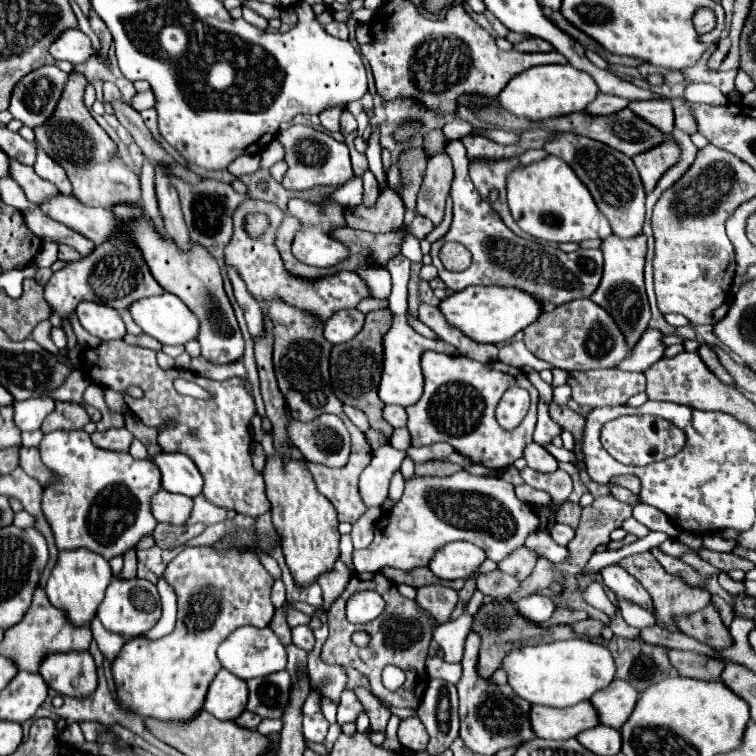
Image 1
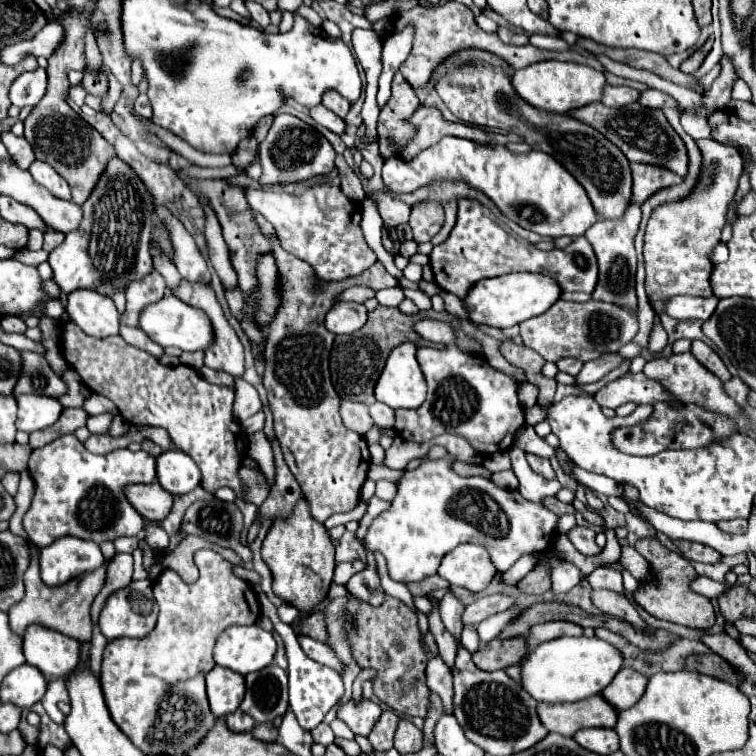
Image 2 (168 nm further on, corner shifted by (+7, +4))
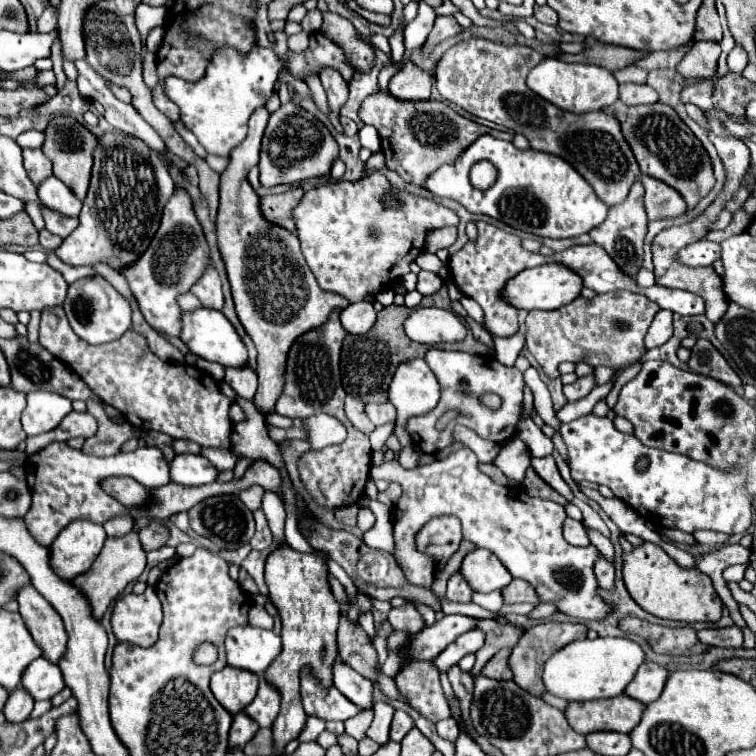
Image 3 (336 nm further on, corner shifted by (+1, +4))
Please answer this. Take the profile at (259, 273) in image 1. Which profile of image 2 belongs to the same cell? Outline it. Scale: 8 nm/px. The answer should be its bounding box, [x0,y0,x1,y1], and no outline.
[337,285,375,303]

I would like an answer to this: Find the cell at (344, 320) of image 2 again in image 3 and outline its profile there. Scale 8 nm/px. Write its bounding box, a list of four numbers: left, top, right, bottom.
[341,303,377,333]

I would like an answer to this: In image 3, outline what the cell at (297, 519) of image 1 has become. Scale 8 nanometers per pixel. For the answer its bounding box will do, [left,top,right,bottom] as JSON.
[263,545,341,755]

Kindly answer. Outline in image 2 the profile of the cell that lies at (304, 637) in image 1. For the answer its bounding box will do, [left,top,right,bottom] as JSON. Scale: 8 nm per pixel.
[297,635,341,673]

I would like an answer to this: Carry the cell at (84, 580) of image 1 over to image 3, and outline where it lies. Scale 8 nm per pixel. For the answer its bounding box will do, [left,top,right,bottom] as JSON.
[51,521,107,581]

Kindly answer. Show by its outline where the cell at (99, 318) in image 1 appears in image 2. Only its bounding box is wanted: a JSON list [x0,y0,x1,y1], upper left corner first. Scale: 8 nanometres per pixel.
[67,289,119,337]

